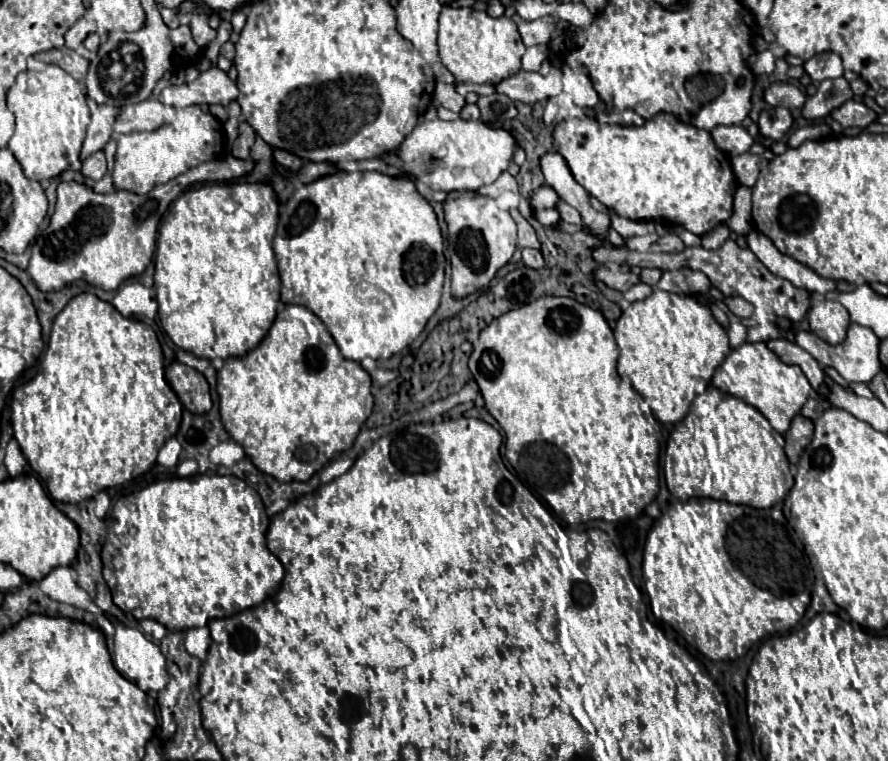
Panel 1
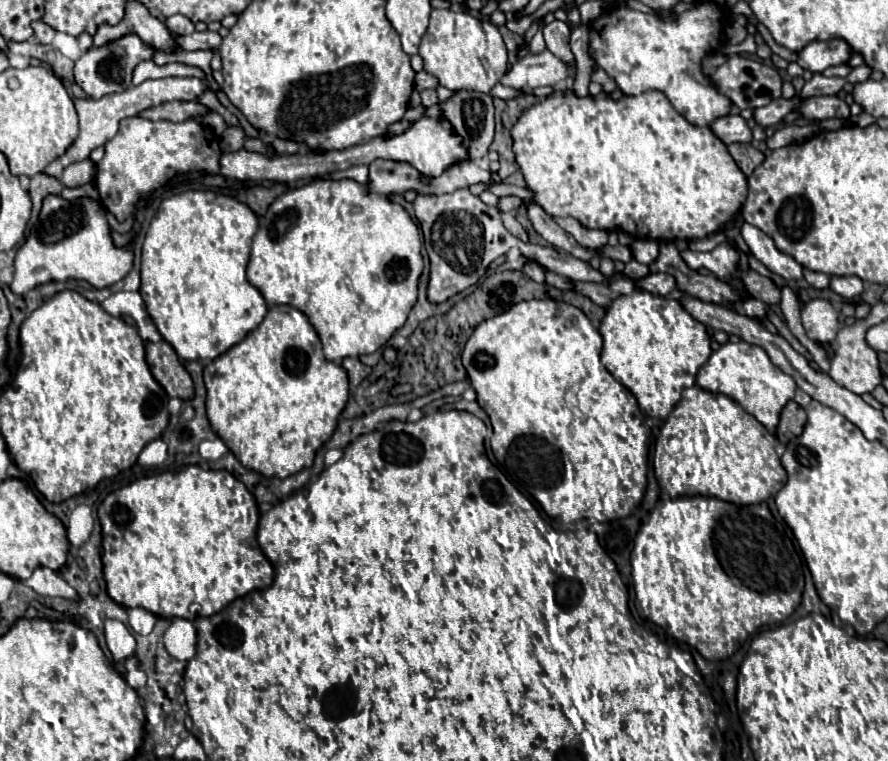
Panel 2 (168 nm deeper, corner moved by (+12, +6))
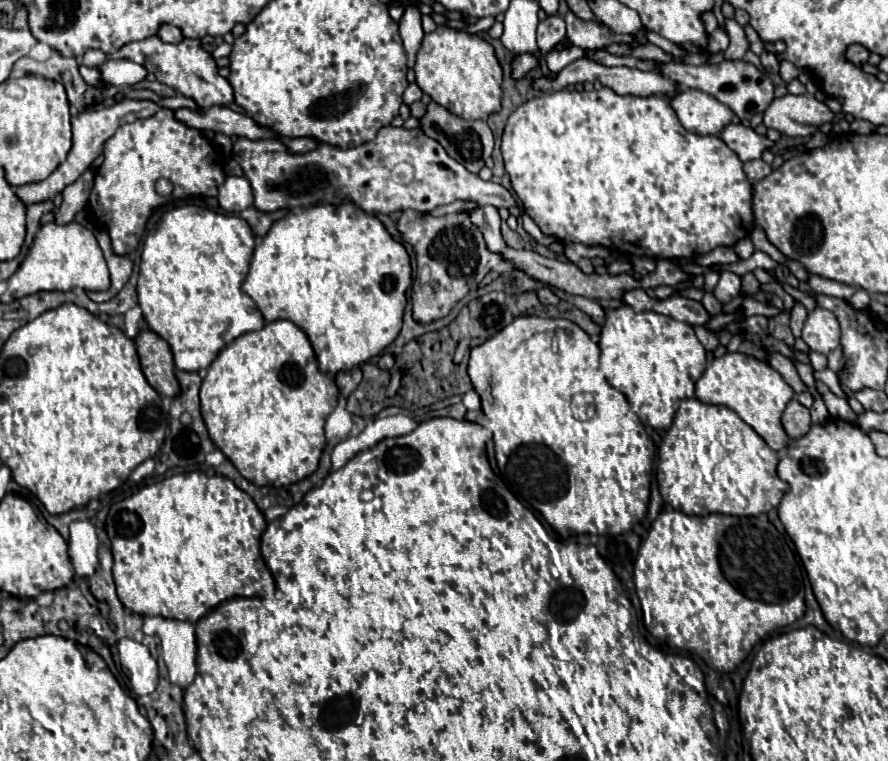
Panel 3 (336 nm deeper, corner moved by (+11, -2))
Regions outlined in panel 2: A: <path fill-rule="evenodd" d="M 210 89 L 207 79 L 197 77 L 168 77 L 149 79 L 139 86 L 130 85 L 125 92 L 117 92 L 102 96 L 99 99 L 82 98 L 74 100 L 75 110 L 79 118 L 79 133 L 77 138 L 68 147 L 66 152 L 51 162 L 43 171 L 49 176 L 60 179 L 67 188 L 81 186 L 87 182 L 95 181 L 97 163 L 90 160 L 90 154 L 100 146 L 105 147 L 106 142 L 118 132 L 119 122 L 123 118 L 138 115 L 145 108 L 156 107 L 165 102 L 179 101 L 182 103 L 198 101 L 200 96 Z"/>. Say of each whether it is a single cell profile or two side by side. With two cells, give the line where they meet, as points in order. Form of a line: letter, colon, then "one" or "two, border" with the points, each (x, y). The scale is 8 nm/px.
A: two, border (88, 157), (72, 162), (61, 173), (60, 178)

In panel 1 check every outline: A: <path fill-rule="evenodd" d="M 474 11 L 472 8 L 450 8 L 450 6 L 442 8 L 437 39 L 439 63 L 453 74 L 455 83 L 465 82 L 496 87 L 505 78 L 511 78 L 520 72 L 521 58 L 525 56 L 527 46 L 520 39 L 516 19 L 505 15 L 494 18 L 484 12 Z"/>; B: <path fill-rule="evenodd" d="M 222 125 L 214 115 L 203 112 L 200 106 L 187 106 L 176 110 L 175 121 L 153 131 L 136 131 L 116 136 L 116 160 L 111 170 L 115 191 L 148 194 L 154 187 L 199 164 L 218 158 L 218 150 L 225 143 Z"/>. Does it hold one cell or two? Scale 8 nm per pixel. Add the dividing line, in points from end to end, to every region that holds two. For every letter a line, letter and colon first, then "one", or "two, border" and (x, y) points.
A: one
B: one

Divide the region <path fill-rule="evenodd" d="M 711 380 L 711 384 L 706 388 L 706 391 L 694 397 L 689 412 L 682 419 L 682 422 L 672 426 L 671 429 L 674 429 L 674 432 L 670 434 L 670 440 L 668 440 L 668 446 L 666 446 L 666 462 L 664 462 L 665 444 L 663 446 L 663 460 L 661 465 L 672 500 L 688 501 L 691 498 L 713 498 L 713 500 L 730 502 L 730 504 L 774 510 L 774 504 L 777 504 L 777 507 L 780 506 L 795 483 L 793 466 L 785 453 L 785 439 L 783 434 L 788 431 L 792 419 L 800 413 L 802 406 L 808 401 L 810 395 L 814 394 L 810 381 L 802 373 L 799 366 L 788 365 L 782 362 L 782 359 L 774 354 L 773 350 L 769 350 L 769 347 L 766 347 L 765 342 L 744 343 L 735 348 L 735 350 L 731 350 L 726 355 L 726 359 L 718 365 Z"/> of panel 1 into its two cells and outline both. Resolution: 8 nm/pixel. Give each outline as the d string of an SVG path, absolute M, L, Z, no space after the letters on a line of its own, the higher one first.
M765 342L744 343L731 350L712 375L711 384L730 396L736 396L757 408L768 419L772 428L781 435L791 426L792 419L802 410L810 395L814 394L810 381L799 366L782 362Z
M709 385L705 392L697 394L682 422L672 426L668 446L663 446L662 471L672 500L688 501L691 498L713 498L730 504L774 510L785 500L793 488L794 472L785 453L785 439L776 432L768 419L757 408Z

